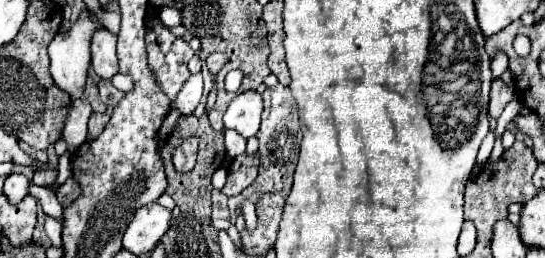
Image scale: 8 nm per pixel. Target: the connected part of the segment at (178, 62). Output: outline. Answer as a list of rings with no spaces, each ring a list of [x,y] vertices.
[[[155,17],[155,33],[153,19],[147,21],[147,53],[149,53],[149,67],[153,69],[159,85],[165,89],[169,99],[175,99],[187,77],[191,75],[187,69],[187,61],[195,55],[187,41],[181,37],[171,35],[161,21]]]

